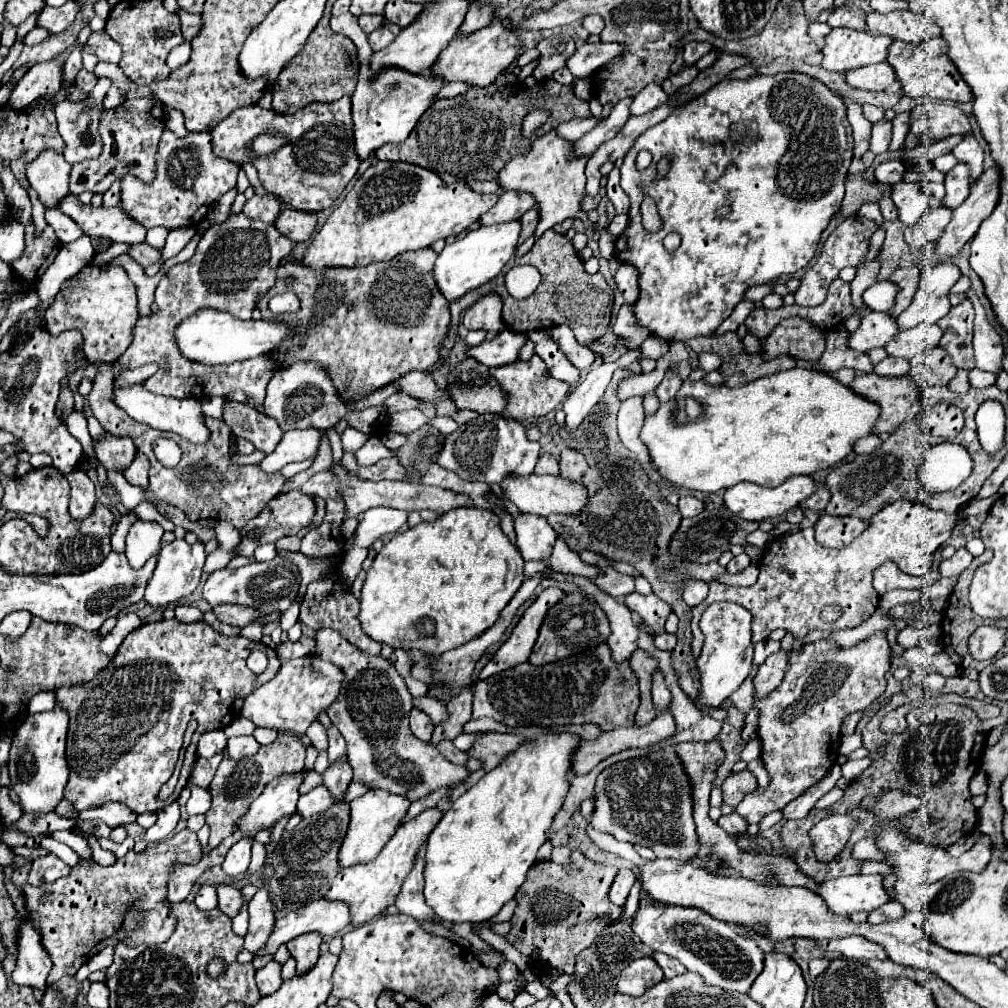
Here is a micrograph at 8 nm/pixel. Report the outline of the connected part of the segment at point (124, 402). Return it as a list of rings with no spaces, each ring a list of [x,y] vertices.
[[[136,384],[136,386],[128,386],[128,388],[114,388],[112,402],[116,406],[120,406],[124,412],[128,412],[128,416],[132,416],[138,422],[148,424],[150,428],[176,432],[176,434],[180,434],[182,438],[186,438],[190,442],[208,440],[208,428],[204,426],[204,416],[202,416],[202,410],[200,410],[200,402],[194,400],[194,398],[184,398],[184,400],[166,398],[166,396],[152,394],[144,386]]]

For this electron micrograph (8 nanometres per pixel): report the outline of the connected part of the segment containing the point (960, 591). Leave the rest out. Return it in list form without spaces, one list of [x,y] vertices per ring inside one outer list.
[[[986,549],[983,554],[974,558],[970,566],[960,574],[956,588],[948,598],[950,606],[946,608],[946,614],[942,620],[942,642],[944,642],[944,650],[950,654],[950,658],[958,668],[982,670],[990,664],[990,662],[976,662],[968,652],[968,638],[972,636],[972,632],[988,624],[986,620],[976,620],[976,614],[972,612],[968,602],[968,588],[975,570],[992,557],[992,550]]]

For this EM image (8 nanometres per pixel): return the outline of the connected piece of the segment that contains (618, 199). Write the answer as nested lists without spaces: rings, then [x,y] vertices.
[[[614,168],[608,176],[608,186],[606,186],[606,194],[612,200],[616,214],[626,214],[628,212],[628,196],[626,192],[620,188],[620,170]]]

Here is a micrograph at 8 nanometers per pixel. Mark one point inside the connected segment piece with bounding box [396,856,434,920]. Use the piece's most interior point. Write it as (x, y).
(410, 900)

